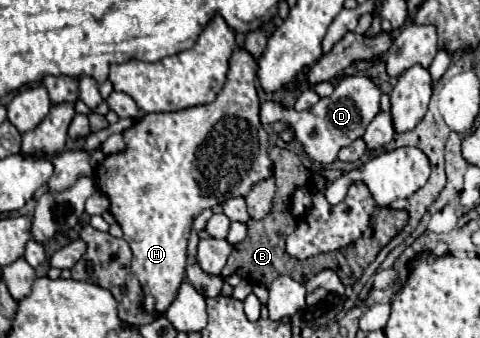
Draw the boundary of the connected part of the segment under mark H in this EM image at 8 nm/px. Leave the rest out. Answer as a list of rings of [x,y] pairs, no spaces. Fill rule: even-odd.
[[[236,49],[230,59],[230,69],[224,89],[212,103],[188,107],[174,113],[148,113],[122,133],[126,149],[106,155],[94,169],[94,183],[110,201],[110,213],[124,231],[124,241],[132,249],[132,273],[144,289],[144,309],[164,313],[176,287],[184,281],[186,247],[192,231],[192,221],[204,209],[212,209],[230,197],[246,197],[250,189],[272,175],[268,157],[268,133],[260,117],[260,99],[256,89],[256,59],[244,49]]]

